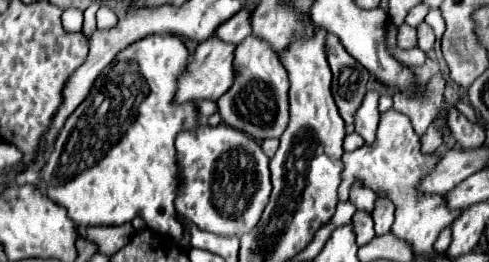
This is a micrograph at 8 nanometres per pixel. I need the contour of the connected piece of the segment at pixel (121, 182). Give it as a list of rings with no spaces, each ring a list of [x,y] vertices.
[[[146,36],[122,50],[118,58],[102,70],[86,100],[68,116],[48,154],[48,162],[42,170],[42,184],[38,188],[50,200],[66,208],[72,222],[88,228],[98,224],[124,224],[140,216],[150,230],[174,242],[182,238],[182,226],[174,210],[174,198],[180,186],[174,140],[178,132],[198,126],[198,106],[194,102],[174,102],[178,80],[186,72],[186,66],[188,50],[178,36]]]

